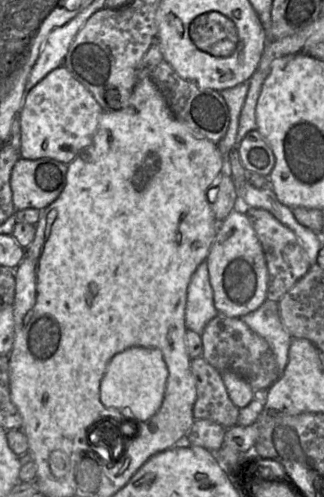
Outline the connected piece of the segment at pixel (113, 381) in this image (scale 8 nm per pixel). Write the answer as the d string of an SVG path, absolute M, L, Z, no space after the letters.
M133 346L117 353L109 361L106 373L100 385L100 399L106 407L121 410L126 427L120 427L125 433L132 432L131 419L146 421L160 409L169 376L163 353L158 348Z

